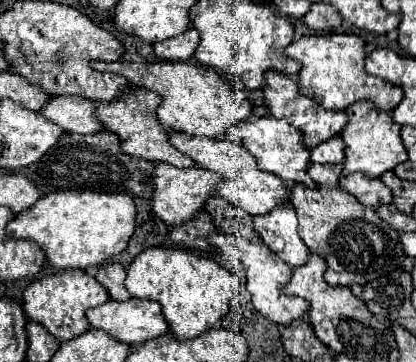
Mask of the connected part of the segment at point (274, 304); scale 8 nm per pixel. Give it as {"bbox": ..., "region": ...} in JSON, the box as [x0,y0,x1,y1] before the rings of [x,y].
{"bbox":[206,233,308,325],"region":[[[212,233],[206,237],[206,241],[216,247],[222,255],[232,257],[236,261],[242,263],[244,271],[246,271],[246,287],[252,295],[252,305],[258,313],[262,313],[266,319],[278,323],[278,325],[286,325],[292,319],[300,319],[306,315],[308,311],[308,303],[300,297],[286,297],[280,293],[280,287],[290,279],[292,269],[282,263],[282,259],[278,259],[278,255],[274,255],[266,245],[262,243],[254,243],[254,241],[246,241],[244,237],[236,237],[236,235],[226,235],[226,233]]]}

